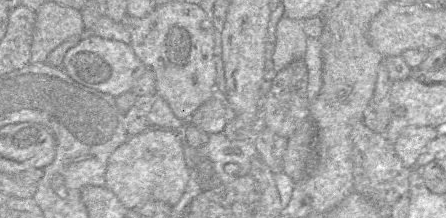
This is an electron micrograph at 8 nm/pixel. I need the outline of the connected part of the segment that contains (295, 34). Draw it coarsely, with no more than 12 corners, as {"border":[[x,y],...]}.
{"border":[[304,20],[277,24],[273,67],[303,60],[308,36]]}

